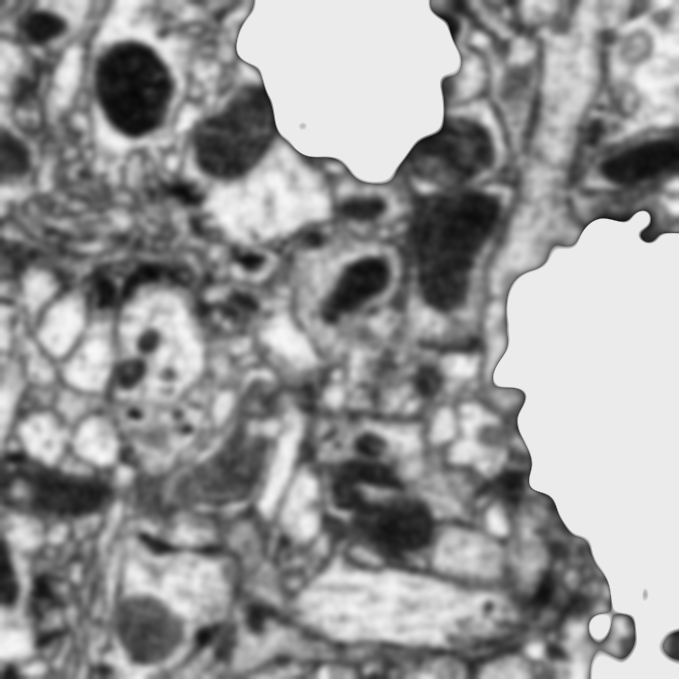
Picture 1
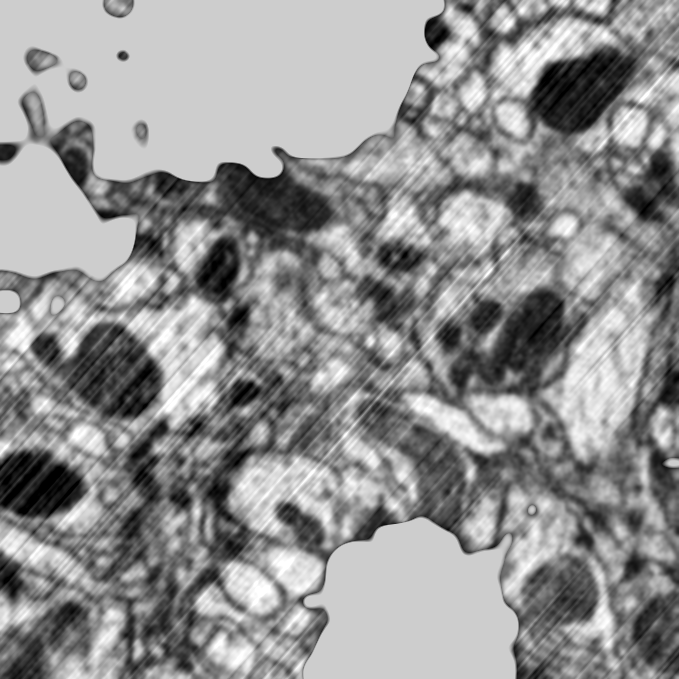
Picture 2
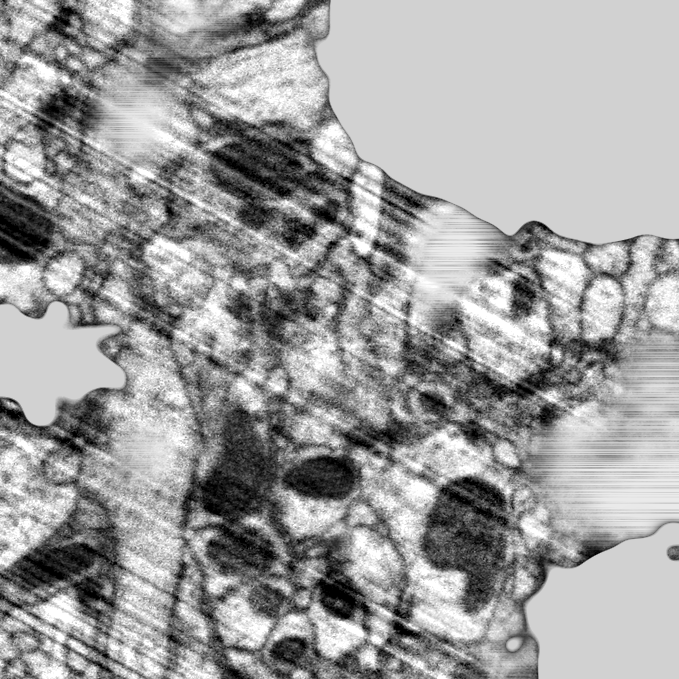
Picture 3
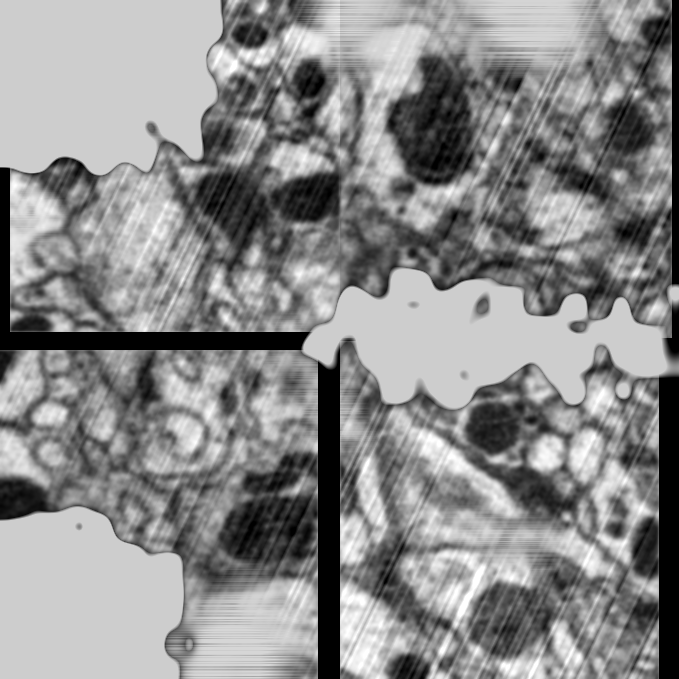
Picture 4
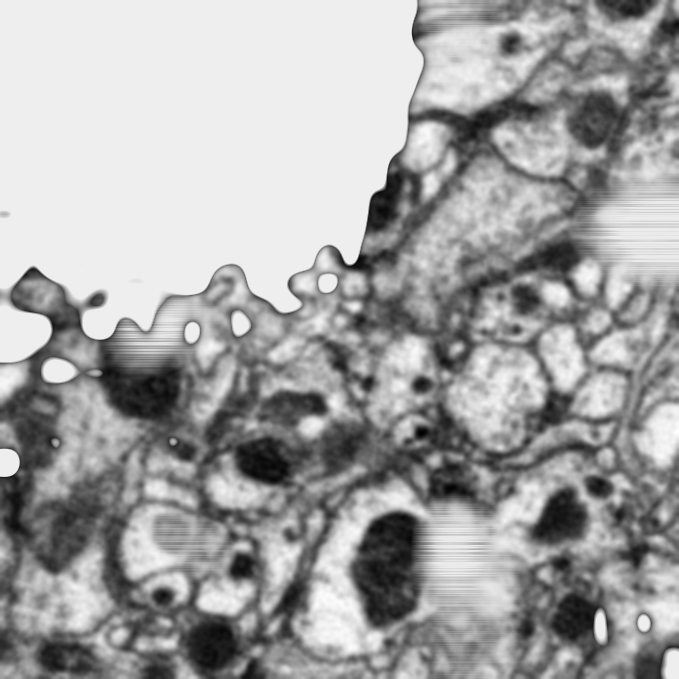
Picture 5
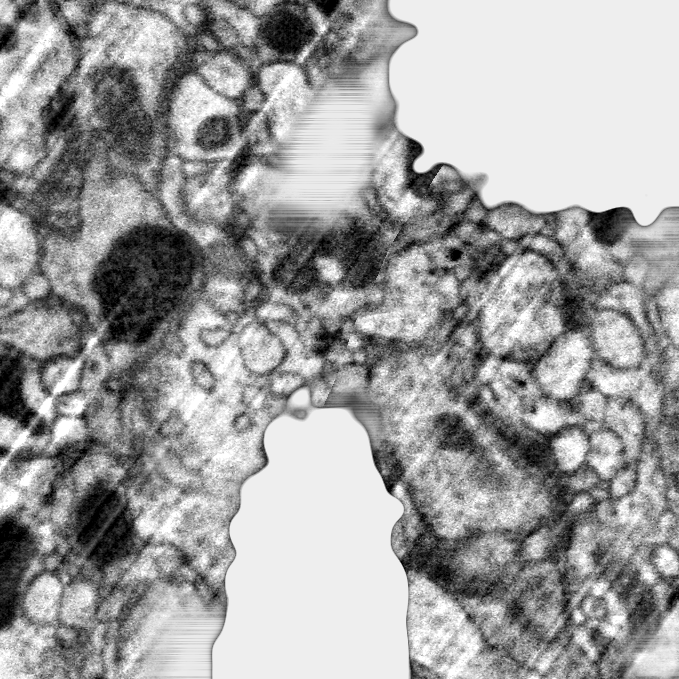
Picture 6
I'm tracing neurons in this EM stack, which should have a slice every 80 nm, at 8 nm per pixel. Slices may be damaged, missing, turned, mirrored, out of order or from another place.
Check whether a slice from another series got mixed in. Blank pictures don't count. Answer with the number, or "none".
none

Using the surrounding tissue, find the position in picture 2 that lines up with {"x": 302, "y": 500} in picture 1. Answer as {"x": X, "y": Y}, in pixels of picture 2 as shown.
{"x": 482, "y": 406}

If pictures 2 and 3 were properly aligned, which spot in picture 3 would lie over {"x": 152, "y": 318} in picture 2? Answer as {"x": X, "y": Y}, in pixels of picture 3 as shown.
{"x": 397, "y": 517}

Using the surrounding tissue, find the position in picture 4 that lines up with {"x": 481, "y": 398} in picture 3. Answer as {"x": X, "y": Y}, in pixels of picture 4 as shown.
{"x": 464, "y": 258}

